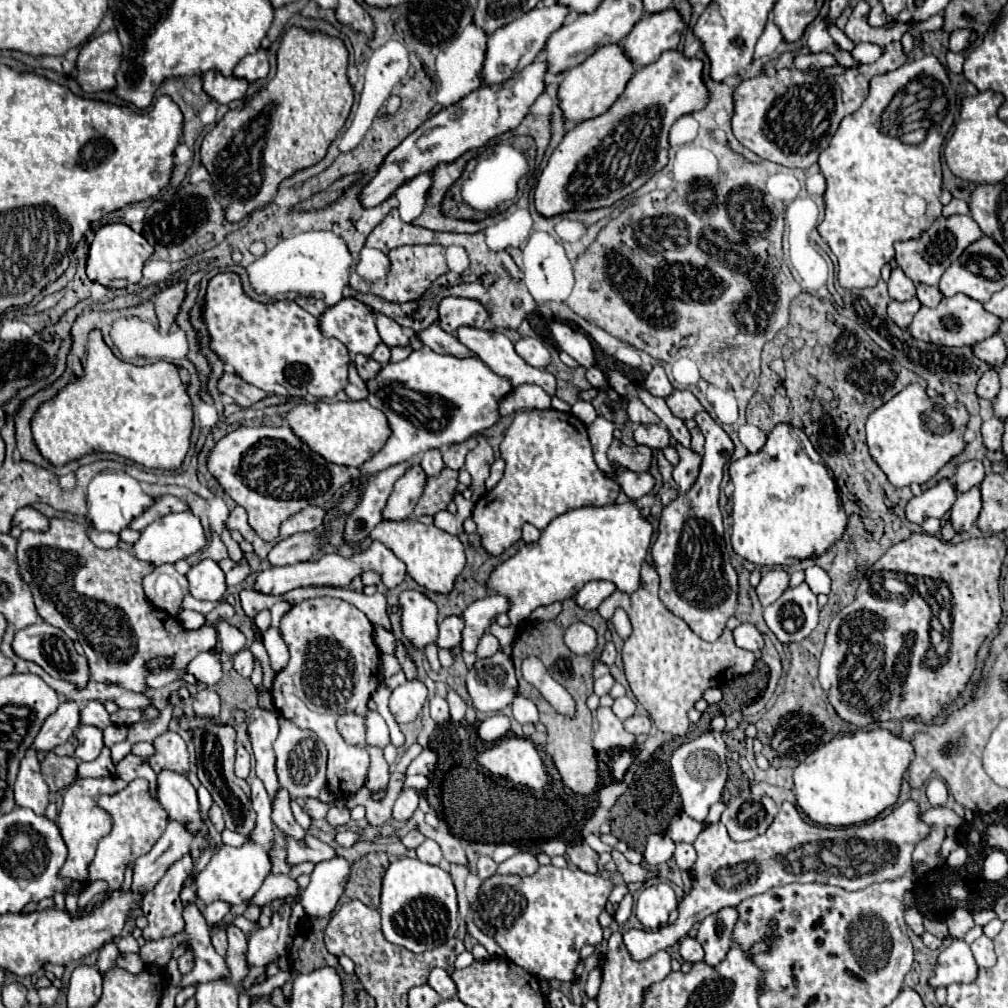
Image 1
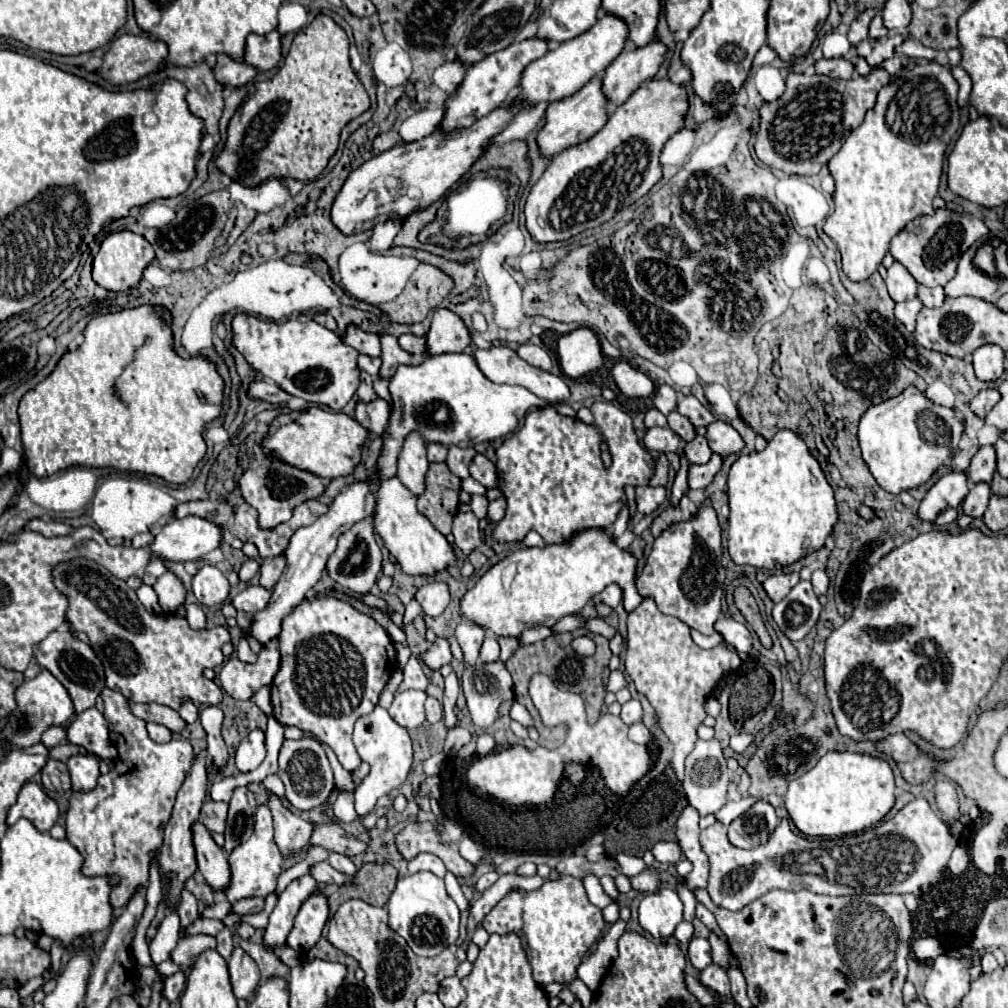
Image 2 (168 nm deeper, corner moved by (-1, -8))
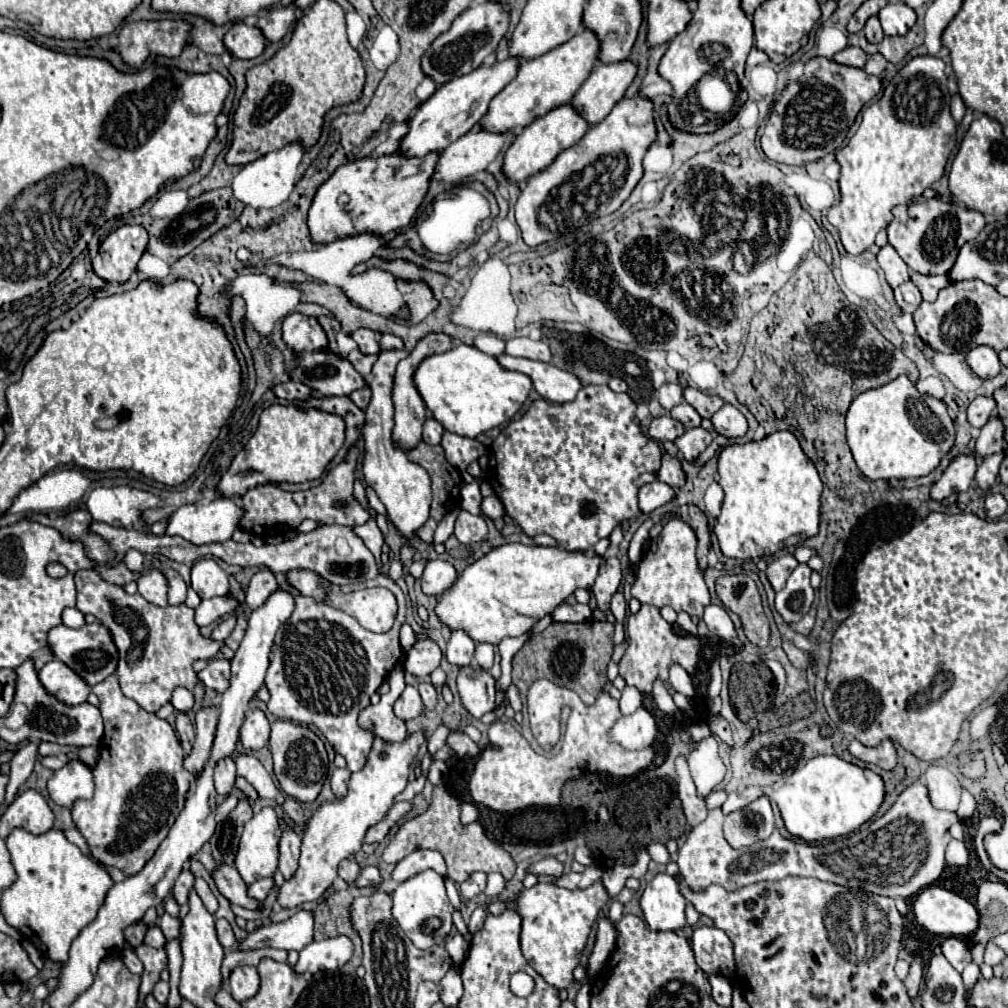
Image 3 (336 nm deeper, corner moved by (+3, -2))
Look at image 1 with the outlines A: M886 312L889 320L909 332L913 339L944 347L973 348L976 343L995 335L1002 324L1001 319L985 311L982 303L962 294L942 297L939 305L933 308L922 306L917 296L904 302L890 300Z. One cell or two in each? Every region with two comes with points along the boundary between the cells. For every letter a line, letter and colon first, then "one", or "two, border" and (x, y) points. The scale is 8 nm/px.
A: two, border (922, 306), (916, 311), (906, 330)

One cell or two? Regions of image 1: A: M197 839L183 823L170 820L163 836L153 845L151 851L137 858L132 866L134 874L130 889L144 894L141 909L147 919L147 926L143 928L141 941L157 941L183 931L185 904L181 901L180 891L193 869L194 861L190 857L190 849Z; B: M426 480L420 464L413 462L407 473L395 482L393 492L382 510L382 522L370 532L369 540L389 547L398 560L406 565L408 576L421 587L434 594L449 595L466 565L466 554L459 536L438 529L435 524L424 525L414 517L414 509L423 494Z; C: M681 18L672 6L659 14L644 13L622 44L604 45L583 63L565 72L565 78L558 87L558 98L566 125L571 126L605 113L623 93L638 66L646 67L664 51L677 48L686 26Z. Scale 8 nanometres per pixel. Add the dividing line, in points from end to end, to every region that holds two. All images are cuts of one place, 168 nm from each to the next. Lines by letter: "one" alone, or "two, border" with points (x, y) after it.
A: two, border (189, 854), (185, 854), (176, 860), (144, 894)
B: two, border (413, 517), (397, 521), (382, 522)
C: two, border (622, 44), (626, 55), (637, 66)

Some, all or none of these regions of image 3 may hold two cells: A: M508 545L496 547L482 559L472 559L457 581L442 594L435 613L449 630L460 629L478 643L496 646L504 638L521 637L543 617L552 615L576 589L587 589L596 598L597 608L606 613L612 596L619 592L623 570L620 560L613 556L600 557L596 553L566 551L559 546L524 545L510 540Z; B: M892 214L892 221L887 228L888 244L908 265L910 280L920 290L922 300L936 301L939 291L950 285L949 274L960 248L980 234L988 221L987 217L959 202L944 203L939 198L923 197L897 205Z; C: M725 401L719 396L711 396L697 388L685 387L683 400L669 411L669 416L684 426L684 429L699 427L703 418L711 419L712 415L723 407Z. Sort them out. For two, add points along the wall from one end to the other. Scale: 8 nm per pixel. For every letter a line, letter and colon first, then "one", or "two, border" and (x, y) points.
A: two, border (605, 559), (595, 576), (590, 590)
B: two, border (911, 272), (945, 274), (948, 276)
C: two, border (682, 400), (685, 400), (702, 418)

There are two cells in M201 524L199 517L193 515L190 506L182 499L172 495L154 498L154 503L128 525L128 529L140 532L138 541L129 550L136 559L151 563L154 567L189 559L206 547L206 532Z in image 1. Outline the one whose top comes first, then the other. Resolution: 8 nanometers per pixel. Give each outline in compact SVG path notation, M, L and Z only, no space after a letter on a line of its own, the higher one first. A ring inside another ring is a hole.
M165 495L154 498L154 503L147 507L142 514L137 515L132 519L128 529L141 532L147 525L153 523L164 515L169 515L173 512L183 512L190 510L190 506L183 502L182 499L172 495Z
M192 511L173 512L160 517L140 532L135 544L129 547L131 554L139 561L151 563L154 567L174 564L180 559L191 558L191 555L206 547L206 532L201 525L199 517Z

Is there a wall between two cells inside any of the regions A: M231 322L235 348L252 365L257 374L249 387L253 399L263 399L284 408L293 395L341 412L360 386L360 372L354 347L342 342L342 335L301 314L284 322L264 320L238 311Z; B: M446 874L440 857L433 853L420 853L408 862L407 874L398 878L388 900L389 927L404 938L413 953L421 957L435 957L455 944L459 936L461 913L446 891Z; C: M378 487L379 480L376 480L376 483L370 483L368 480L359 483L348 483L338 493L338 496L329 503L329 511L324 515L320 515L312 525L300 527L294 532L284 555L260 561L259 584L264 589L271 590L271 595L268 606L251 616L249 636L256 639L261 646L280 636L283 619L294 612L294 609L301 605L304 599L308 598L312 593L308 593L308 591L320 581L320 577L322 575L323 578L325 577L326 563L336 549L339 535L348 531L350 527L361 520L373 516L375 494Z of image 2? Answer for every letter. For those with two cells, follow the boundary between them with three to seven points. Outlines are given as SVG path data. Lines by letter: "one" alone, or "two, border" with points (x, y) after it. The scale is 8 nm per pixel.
A: two, border (257, 374), (259, 373), (270, 378), (283, 390), (292, 395)
B: two, border (407, 874), (427, 870), (443, 878)
C: two, border (284, 555), (285, 564), (283, 571), (275, 585), (270, 589)

